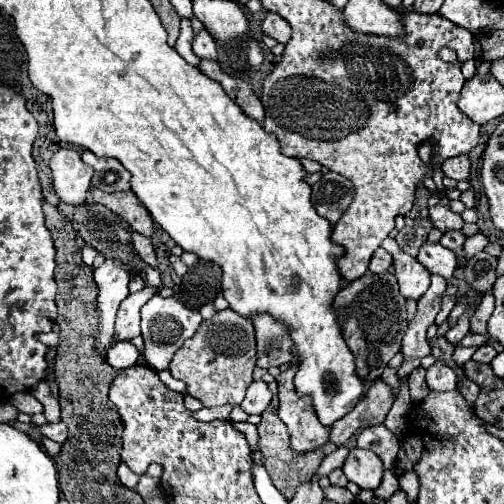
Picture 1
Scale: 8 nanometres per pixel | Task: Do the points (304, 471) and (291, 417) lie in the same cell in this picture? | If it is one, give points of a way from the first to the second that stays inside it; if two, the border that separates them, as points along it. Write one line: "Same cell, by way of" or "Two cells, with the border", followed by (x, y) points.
Two cells, with the border (277, 410), (278, 417), (287, 427), (293, 452), (312, 452), (314, 449), (325, 445), (329, 440)

